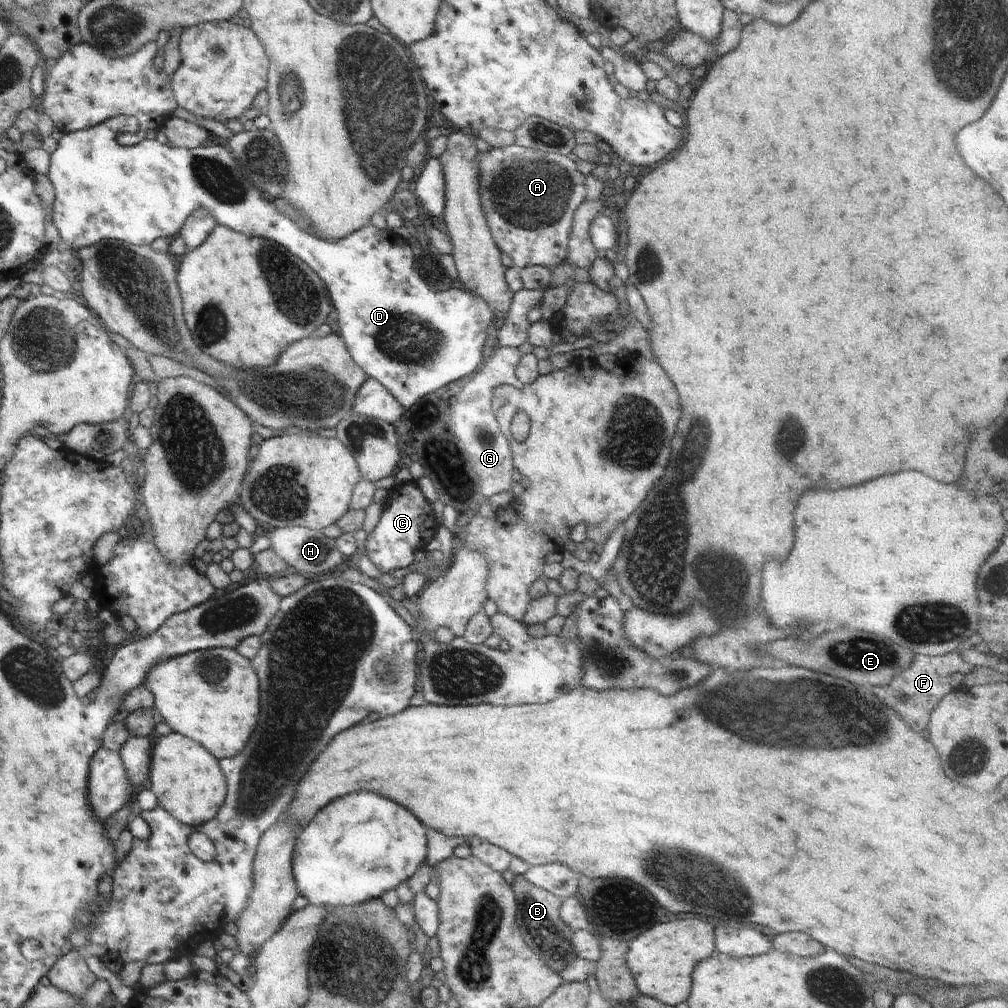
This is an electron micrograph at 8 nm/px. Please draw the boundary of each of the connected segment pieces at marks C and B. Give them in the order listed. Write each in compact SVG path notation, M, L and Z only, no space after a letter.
M415 482L395 485L388 491L387 499L374 531L365 541L370 560L377 566L382 574L388 570L400 570L413 564L414 550L424 548L436 536L438 521L434 516L432 505L429 503Z
M522 875L516 876L511 884L513 888L517 909L515 919L520 927L524 942L534 951L538 958L544 958L552 970L563 969L568 962L578 958L577 952L572 948L573 931L561 917L560 907L563 899L555 894L532 884Z

